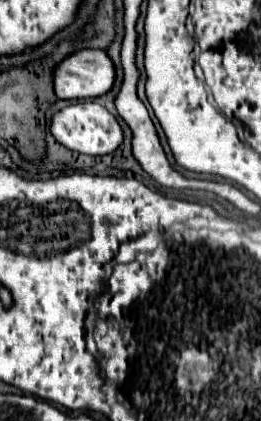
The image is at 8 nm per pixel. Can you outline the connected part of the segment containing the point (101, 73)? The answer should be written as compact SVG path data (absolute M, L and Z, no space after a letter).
M80 50L68 56L54 74L54 90L62 100L98 98L112 90L116 70L104 50Z

